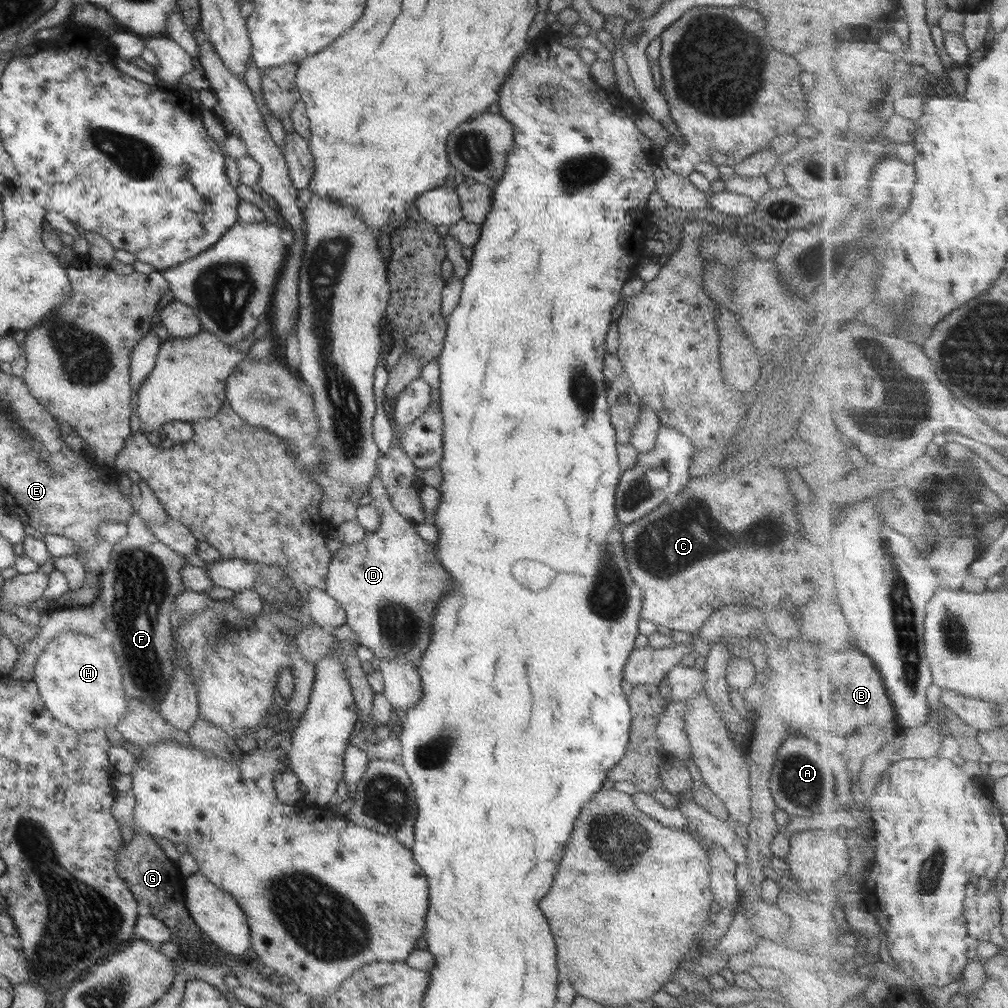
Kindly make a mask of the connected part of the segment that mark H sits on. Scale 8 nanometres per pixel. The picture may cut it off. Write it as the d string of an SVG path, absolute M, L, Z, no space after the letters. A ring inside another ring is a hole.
M61 631L35 661L32 681L50 715L75 732L115 729L128 710L129 698L122 685L122 674L115 653L92 635Z

